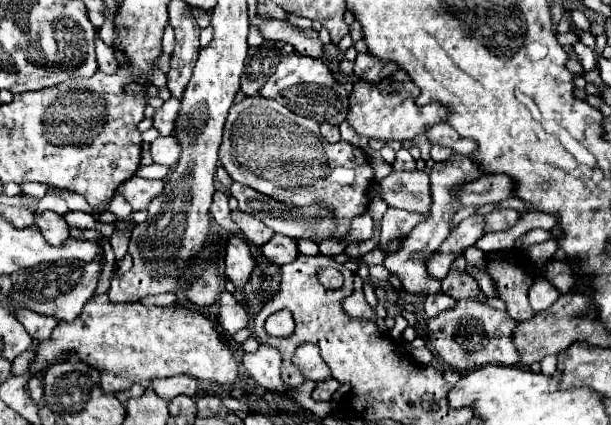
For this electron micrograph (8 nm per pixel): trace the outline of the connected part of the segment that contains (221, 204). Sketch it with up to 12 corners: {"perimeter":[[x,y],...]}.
{"perimeter":[[214,193],[210,215],[214,221],[232,233],[238,233],[230,219],[228,195]]}

